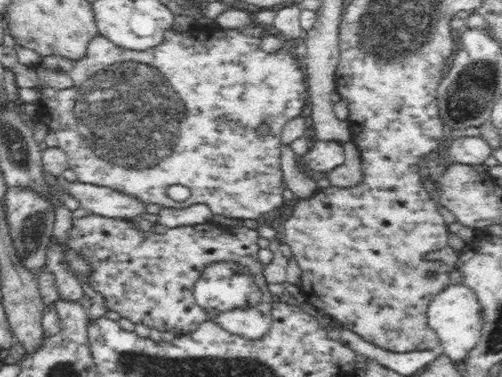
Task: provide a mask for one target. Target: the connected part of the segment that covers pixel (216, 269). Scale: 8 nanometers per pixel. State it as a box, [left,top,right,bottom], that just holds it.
[193,261,262,314]

